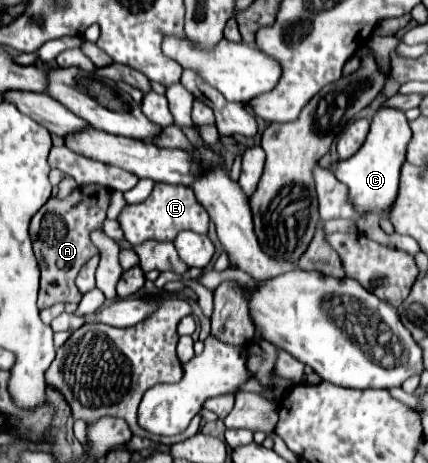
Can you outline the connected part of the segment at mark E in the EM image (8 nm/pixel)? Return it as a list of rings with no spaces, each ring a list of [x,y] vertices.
[[[156,183],[150,197],[138,205],[126,205],[118,217],[118,223],[124,231],[126,241],[132,247],[142,245],[144,241],[172,241],[176,233],[190,229],[196,233],[208,233],[210,217],[206,209],[198,203],[194,191],[190,187],[180,187],[180,185],[166,185],[166,183]]]

